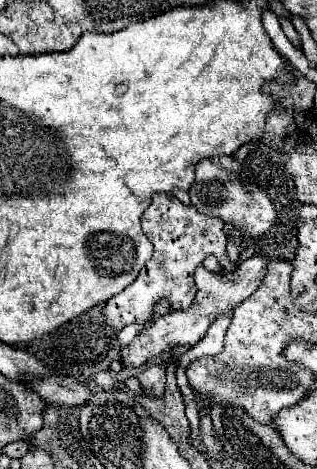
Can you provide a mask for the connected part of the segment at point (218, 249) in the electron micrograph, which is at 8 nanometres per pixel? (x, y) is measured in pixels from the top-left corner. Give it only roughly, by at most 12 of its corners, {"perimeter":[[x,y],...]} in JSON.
{"perimeter":[[156,193],[141,226],[155,252],[105,304],[109,326],[149,320],[163,298],[187,310],[193,272],[215,254],[223,220]]}

